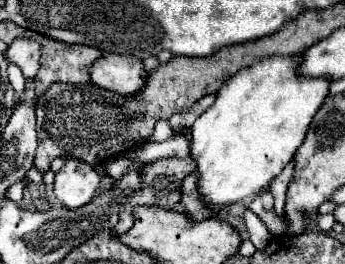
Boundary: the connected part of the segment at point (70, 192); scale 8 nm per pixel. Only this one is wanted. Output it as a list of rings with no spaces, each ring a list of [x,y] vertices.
[[[69,158],[55,174],[55,196],[67,208],[79,208],[91,202],[101,188],[101,176],[83,160]]]

